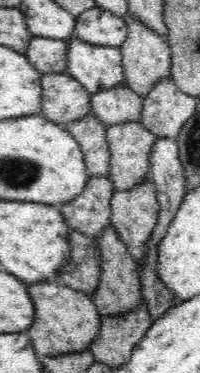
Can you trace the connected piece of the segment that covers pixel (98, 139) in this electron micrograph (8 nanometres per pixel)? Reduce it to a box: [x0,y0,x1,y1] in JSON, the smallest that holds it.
[63,112,110,177]

